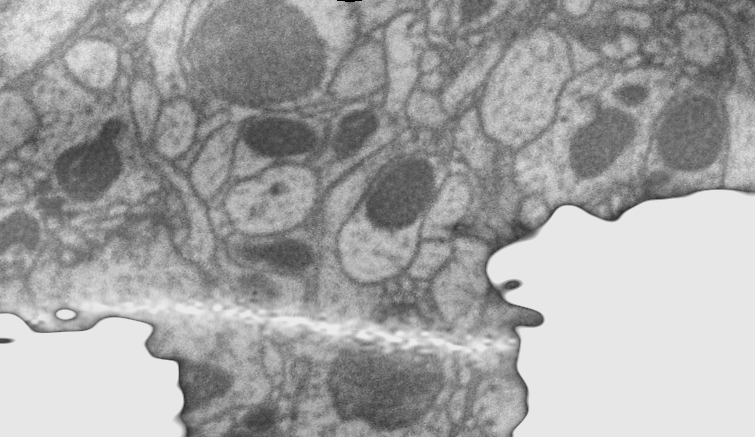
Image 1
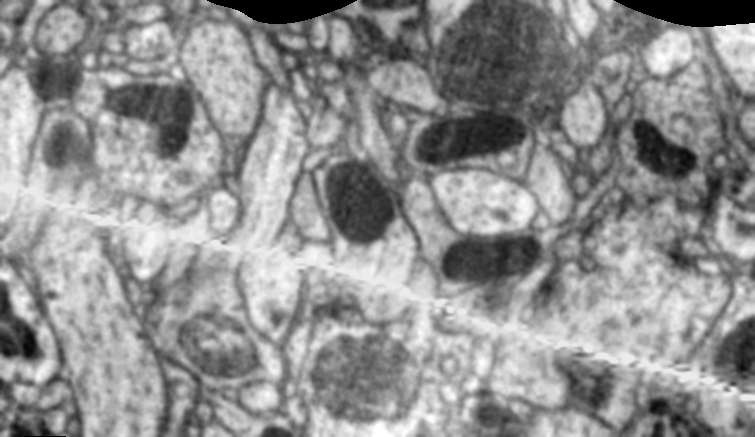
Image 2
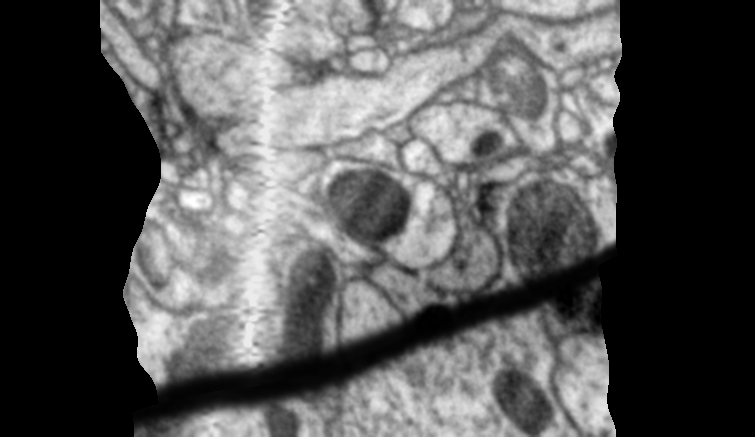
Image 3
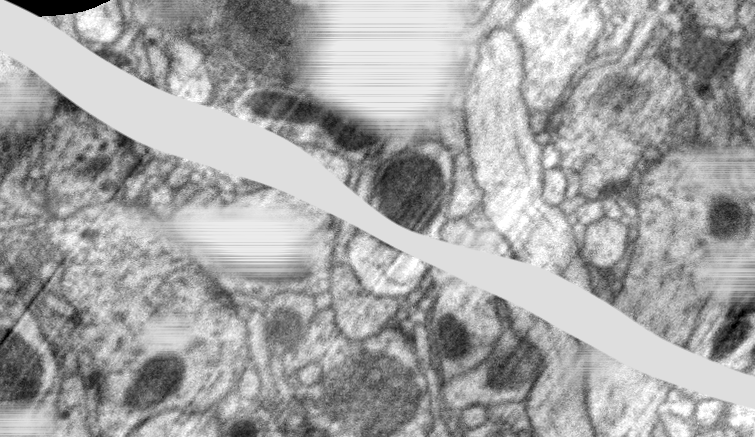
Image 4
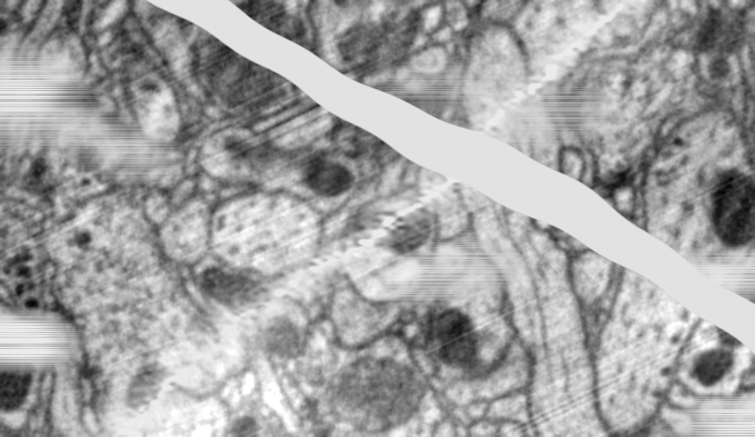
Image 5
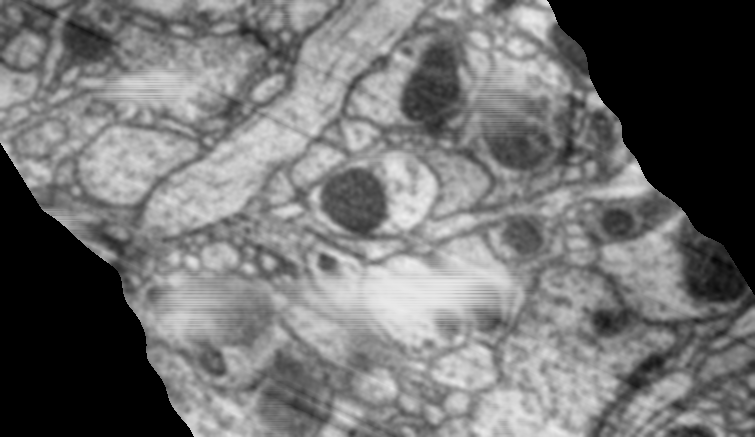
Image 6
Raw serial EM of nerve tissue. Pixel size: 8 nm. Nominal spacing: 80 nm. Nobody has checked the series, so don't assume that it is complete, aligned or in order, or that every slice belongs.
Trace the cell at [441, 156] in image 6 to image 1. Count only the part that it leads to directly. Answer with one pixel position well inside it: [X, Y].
[341, 303]

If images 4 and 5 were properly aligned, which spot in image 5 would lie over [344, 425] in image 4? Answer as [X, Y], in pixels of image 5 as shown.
[344, 426]

